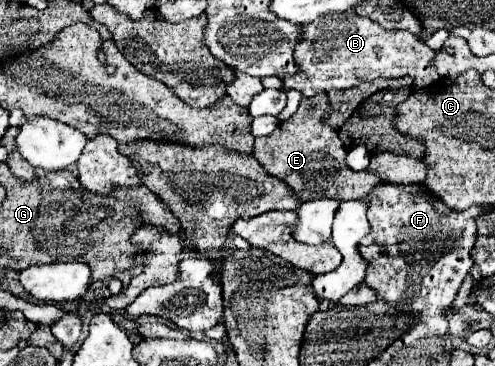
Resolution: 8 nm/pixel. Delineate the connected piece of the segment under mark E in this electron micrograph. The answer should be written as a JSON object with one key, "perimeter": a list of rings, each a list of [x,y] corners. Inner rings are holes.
{"perimeter":[[[319,92],[313,98],[303,98],[299,104],[299,110],[289,118],[277,124],[277,128],[269,136],[261,136],[255,140],[253,156],[267,168],[269,174],[277,176],[279,180],[285,180],[293,192],[297,192],[301,202],[333,196],[339,200],[355,200],[369,196],[369,192],[375,192],[377,186],[383,184],[383,180],[377,176],[377,172],[361,170],[355,172],[347,166],[345,156],[345,144],[339,138],[337,130],[333,130],[325,120],[325,114],[329,110],[327,94]],[[311,106],[317,106],[315,112],[309,112]]]}

